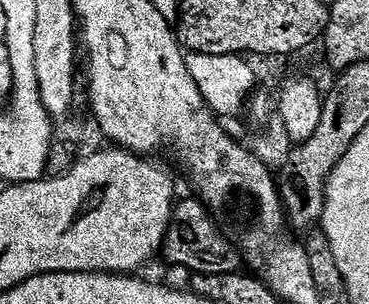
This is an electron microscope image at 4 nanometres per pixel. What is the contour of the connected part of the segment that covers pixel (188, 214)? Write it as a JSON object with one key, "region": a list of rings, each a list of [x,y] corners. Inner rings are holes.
{"region":[[[197,199],[191,201],[179,200],[174,207],[174,214],[162,241],[161,256],[166,256],[165,264],[179,265],[190,269],[192,274],[207,273],[220,275],[221,273],[236,273],[243,268],[244,262],[238,256],[237,249],[231,245],[230,240],[222,234],[221,229],[210,218],[206,206]]]}

